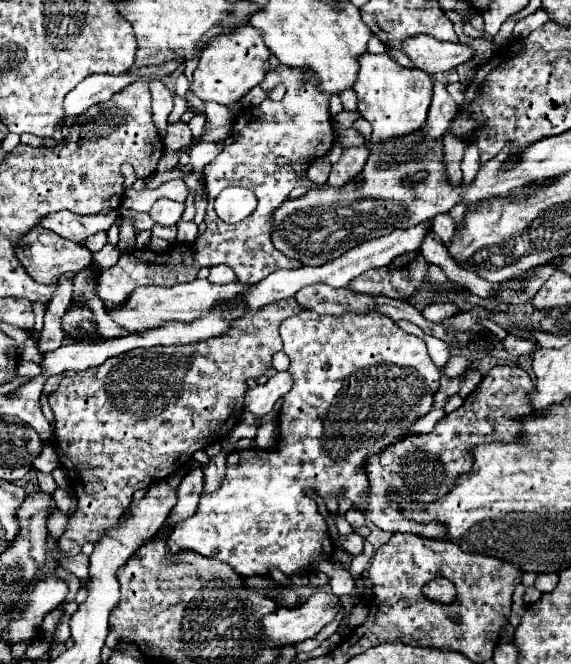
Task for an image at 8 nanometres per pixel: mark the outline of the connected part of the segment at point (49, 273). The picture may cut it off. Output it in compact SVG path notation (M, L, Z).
M35 225L33 229L29 229L15 247L15 257L21 263L21 267L37 281L43 285L53 285L59 281L59 275L67 273L67 271L81 271L85 269L89 263L93 263L93 253L85 247L85 245L77 245L69 239L59 237L57 233L43 229L39 225Z

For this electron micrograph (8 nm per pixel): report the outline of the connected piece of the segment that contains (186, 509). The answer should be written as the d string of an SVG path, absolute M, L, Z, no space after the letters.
M197 467L193 471L189 471L179 487L177 487L177 505L175 505L175 511L171 513L171 517L167 519L165 525L171 525L183 517L191 517L191 513L195 511L197 503L199 503L199 495L203 491L203 481L205 481L205 475L203 475L203 469Z

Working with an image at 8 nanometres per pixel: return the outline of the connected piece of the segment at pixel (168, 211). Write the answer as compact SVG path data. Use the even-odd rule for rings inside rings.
M161 197L161 199L157 199L157 201L153 203L153 207L151 207L151 217L153 217L159 225L165 225L165 227L167 227L167 225L175 225L175 223L181 219L183 209L185 209L183 203Z

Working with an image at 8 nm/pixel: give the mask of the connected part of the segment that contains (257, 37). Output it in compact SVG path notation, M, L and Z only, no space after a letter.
M243 25L235 31L217 35L201 51L199 65L193 73L191 89L201 101L215 101L215 103L231 105L265 79L265 73L269 71L269 55L271 51L265 45L263 35L259 33L259 29L251 25Z

